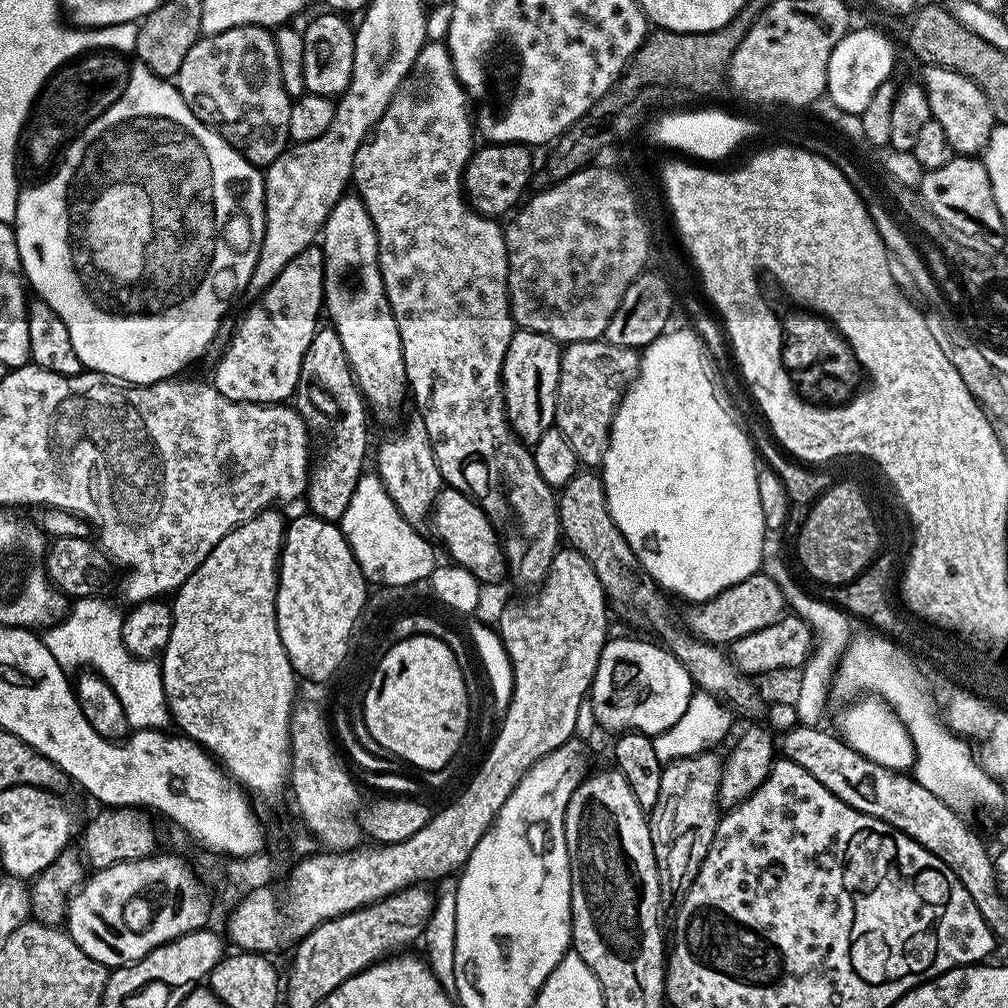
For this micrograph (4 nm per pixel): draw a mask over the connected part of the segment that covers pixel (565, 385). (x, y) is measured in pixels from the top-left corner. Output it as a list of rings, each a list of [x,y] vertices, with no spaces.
[[[603,338],[563,345],[554,427],[566,434],[566,442],[570,442],[574,454],[578,454],[578,462],[585,469],[596,470],[603,465],[616,408],[639,371],[640,352],[635,348],[614,346]]]

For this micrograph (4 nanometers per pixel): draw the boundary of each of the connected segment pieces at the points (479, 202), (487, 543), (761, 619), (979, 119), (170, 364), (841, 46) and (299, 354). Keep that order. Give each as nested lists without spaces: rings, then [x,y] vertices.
[[[488,142],[483,146],[485,148],[477,147],[473,151],[464,168],[464,199],[474,211],[483,216],[507,217],[525,199],[524,191],[527,190],[528,179],[532,176],[532,156],[528,153],[531,151],[523,144]]]
[[[447,486],[441,488],[436,505],[432,507],[430,528],[436,531],[445,550],[452,555],[449,556],[451,563],[470,570],[470,574],[474,574],[481,585],[496,584],[500,579],[505,579],[504,550],[496,534],[496,527],[488,521],[480,505],[467,491]]]
[[[761,570],[691,610],[693,612],[686,619],[686,624],[692,635],[711,644],[731,646],[738,638],[746,638],[746,634],[754,634],[754,630],[763,630],[778,622],[785,615],[786,603],[778,582]]]
[[[927,66],[923,69],[922,83],[928,95],[932,119],[946,130],[946,138],[950,142],[953,153],[975,157],[983,153],[996,127],[994,110],[990,110],[990,102],[986,102],[986,94],[982,94],[974,81],[958,74],[954,70],[946,70],[942,66]]]
[[[137,63],[131,69],[128,85],[122,94],[122,98],[118,98],[118,102],[114,102],[114,106],[107,108],[94,122],[90,122],[84,131],[63,149],[62,157],[64,161],[56,168],[56,173],[52,177],[41,179],[32,185],[31,188],[23,189],[16,197],[16,219],[14,221],[14,231],[16,234],[16,245],[18,246],[18,254],[20,255],[20,266],[22,275],[30,285],[37,297],[45,300],[47,304],[54,310],[54,314],[58,314],[58,318],[62,318],[62,322],[66,322],[66,330],[70,330],[71,345],[74,346],[74,352],[77,358],[81,360],[83,367],[90,372],[98,372],[101,376],[109,377],[117,382],[126,384],[157,384],[160,380],[170,380],[181,375],[180,372],[187,364],[192,364],[204,351],[208,348],[208,343],[216,336],[216,331],[220,328],[220,323],[224,320],[224,315],[228,312],[228,307],[232,304],[232,299],[241,291],[247,289],[250,278],[254,274],[254,266],[258,262],[258,250],[262,246],[262,234],[264,233],[264,177],[261,169],[250,163],[241,152],[234,150],[223,140],[214,128],[208,127],[207,124],[198,119],[194,114],[194,110],[190,110],[190,106],[186,106],[186,102],[182,98],[182,94],[175,86],[171,79],[163,76],[156,76],[147,68],[145,64]]]
[[[860,28],[849,31],[847,36],[834,46],[828,63],[828,86],[826,93],[838,107],[848,112],[867,113],[870,98],[878,86],[889,83],[892,67],[896,64],[896,48],[884,32],[876,28]]]
[[[313,246],[302,250],[298,258],[270,282],[270,286],[255,297],[256,300],[244,312],[244,317],[236,324],[224,353],[216,360],[216,369],[212,372],[210,383],[226,398],[234,402],[250,402],[251,404],[283,404],[291,401],[298,386],[298,370],[302,370],[302,358],[306,354],[306,346],[314,338],[316,329],[322,320],[324,308],[324,249]]]

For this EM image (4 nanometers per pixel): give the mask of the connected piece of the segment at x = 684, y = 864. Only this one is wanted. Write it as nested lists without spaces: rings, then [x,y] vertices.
[[[705,750],[696,756],[682,756],[679,760],[664,764],[658,802],[654,802],[650,809],[648,821],[660,879],[661,901],[683,900],[694,878],[698,878],[698,870],[702,870],[710,842],[714,842],[714,834],[722,815],[719,784],[725,765],[718,753],[716,750]]]

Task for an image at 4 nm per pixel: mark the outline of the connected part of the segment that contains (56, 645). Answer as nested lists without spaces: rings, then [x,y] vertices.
[[[86,596],[77,599],[75,603],[69,607],[65,617],[58,624],[53,624],[43,633],[42,639],[46,650],[50,650],[50,654],[54,654],[54,658],[59,664],[65,666],[71,666],[71,664],[84,664],[80,666],[87,666],[91,671],[94,671],[103,678],[104,681],[114,690],[114,694],[118,694],[118,702],[122,702],[122,710],[126,710],[126,718],[128,719],[129,729],[132,730],[164,730],[167,729],[170,724],[170,713],[168,711],[168,703],[164,697],[164,683],[162,682],[162,674],[160,673],[160,665],[155,659],[152,658],[141,658],[138,656],[131,656],[126,650],[126,646],[122,642],[122,626],[124,625],[124,616],[122,612],[119,612],[116,608],[111,608],[110,605],[104,601],[104,598],[97,598],[94,596]]]

